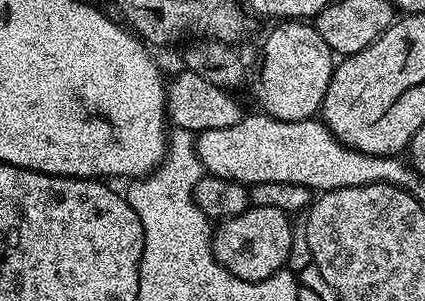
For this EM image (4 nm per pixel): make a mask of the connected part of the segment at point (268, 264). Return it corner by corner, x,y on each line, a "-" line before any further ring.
277,206
249,207
241,214
230,216
214,229
211,253
223,269
239,279
257,283
288,267
295,232
291,229
292,217

